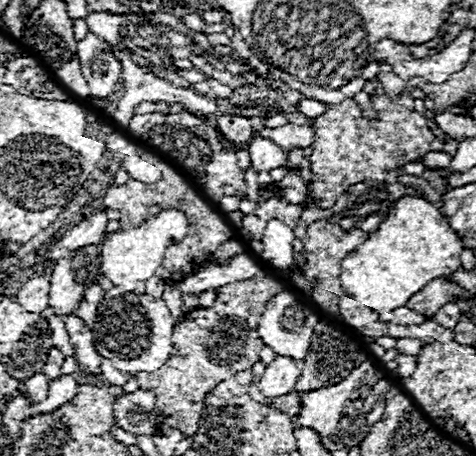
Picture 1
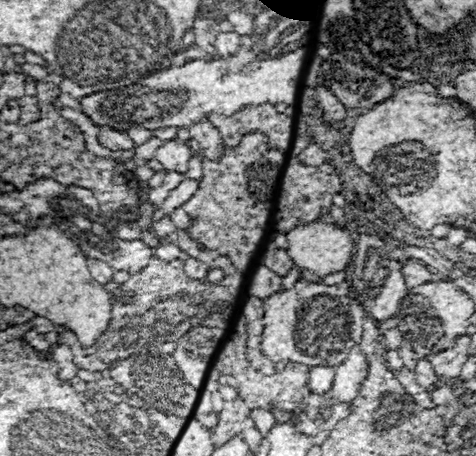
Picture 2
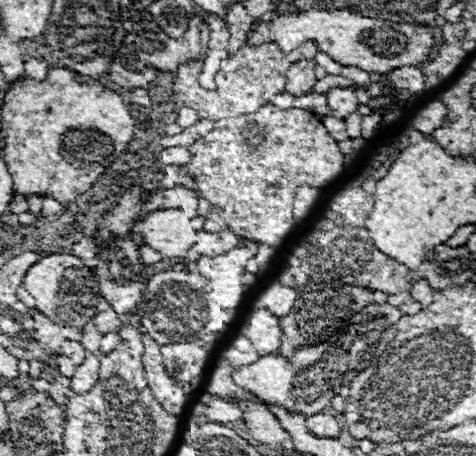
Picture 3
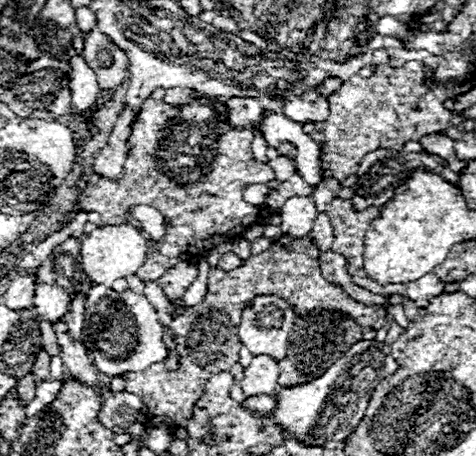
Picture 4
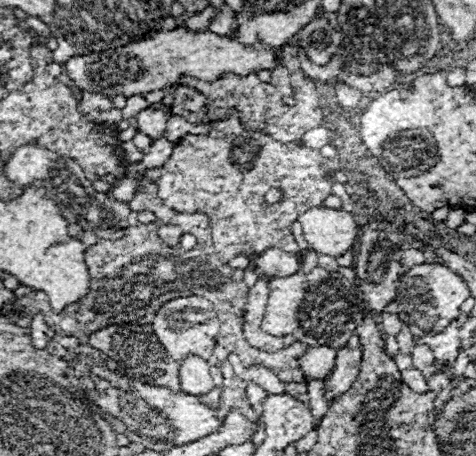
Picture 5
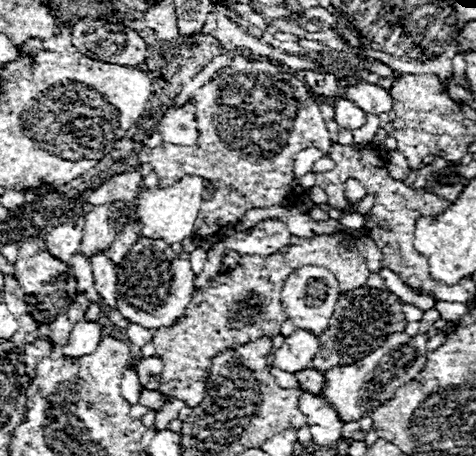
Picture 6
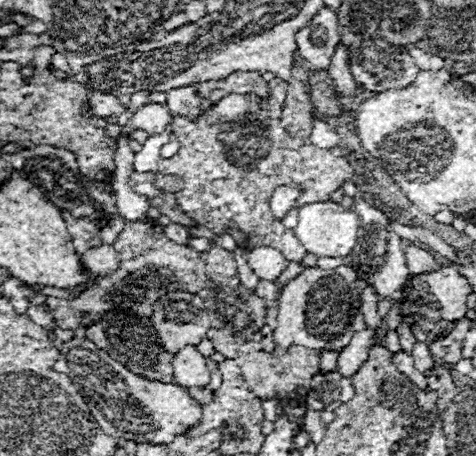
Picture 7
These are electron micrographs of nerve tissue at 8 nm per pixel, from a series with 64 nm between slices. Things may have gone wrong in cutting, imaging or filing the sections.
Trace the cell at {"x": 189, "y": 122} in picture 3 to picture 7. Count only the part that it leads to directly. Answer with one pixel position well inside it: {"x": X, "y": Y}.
{"x": 321, "y": 136}

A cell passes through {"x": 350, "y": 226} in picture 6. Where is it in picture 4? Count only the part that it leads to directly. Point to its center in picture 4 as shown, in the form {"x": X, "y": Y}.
{"x": 298, "y": 216}

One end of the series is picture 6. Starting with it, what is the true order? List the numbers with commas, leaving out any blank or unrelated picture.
6, 1, 4, 7, 2, 5, 3

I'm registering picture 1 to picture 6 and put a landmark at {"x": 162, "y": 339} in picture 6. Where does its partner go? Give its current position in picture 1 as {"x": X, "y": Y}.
{"x": 144, "y": 379}

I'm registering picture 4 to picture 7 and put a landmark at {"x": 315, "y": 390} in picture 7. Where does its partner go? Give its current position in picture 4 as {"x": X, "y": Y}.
{"x": 137, "y": 412}

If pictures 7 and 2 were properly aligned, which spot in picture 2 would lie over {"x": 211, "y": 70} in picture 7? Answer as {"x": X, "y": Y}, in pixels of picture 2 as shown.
{"x": 227, "y": 103}

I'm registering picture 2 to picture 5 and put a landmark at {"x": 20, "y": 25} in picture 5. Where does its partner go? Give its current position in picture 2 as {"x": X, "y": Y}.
{"x": 23, "y": 62}

